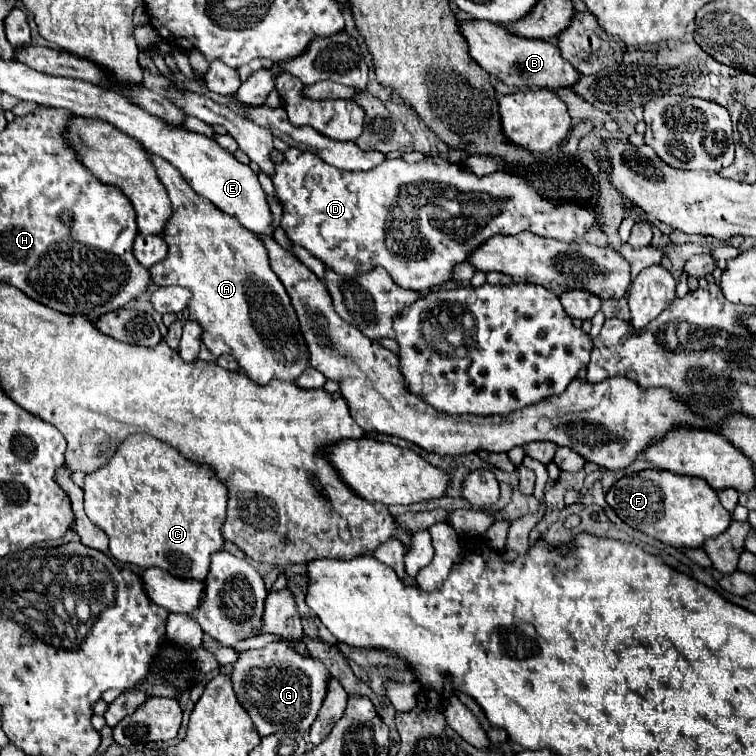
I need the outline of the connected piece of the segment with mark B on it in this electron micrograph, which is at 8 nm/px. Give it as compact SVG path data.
M484 20L458 22L458 28L468 42L468 52L472 60L478 66L482 66L482 70L486 70L490 76L504 82L506 86L530 86L530 88L556 90L556 88L568 88L576 84L576 80L580 78L580 72L560 56L558 46L546 40L536 40L536 38L526 40L522 36L508 32L500 24L492 24Z

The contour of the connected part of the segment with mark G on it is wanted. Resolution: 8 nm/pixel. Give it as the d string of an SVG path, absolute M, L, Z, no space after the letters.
M284 642L242 652L232 672L232 684L238 702L254 720L260 736L268 736L278 730L308 730L324 702L330 678L332 674L322 660L300 656Z

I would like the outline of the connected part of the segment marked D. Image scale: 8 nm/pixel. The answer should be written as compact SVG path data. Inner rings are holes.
M288 148L284 162L274 170L272 182L284 208L280 226L294 244L308 250L340 276L354 276L382 266L396 284L416 292L442 288L452 282L454 266L496 234L520 234L528 230L544 238L576 242L594 224L596 216L592 210L576 204L554 206L550 200L540 198L528 182L502 170L478 178L460 164L452 164L440 156L428 156L428 160L418 164L408 164L402 158L386 160L368 172L346 172L326 164L312 152Z

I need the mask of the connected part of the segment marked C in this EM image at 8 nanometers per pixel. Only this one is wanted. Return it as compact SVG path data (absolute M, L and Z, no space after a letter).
M132 434L128 436L116 450L116 454L98 470L94 470L92 474L88 474L84 478L84 508L86 508L86 514L88 518L106 532L108 540L110 540L110 554L118 560L118 562L124 562L124 564L136 564L136 566L156 566L156 568L162 568L170 574L176 574L180 578L196 578L196 580L204 580L206 574L208 574L208 568L210 568L210 556L218 550L222 550L222 544L224 544L224 538L222 538L222 524L226 520L226 504L228 502L228 486L226 482L222 482L216 472L212 470L212 466L208 464L200 464L200 462L192 462L184 456L180 456L180 452L164 442L160 442L158 438L152 438L152 436L146 436L146 434Z

